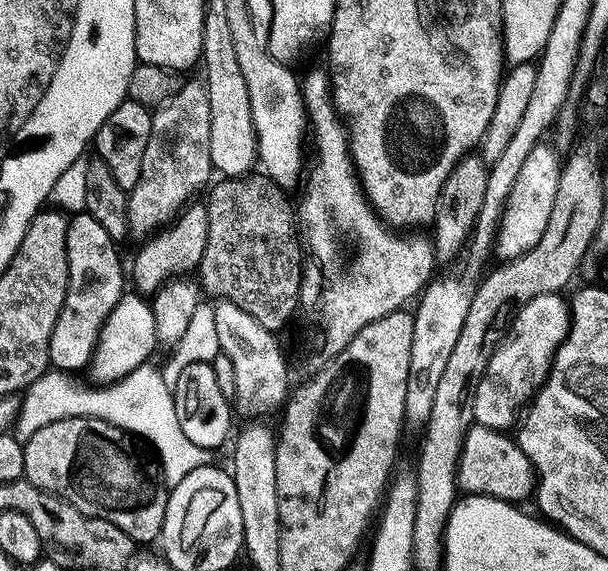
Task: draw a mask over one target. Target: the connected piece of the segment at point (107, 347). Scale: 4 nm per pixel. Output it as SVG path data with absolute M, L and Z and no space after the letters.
M135 291L125 293L117 309L109 317L102 329L99 345L89 368L94 384L106 387L124 380L136 369L148 364L154 351L158 350L156 317L152 304Z

